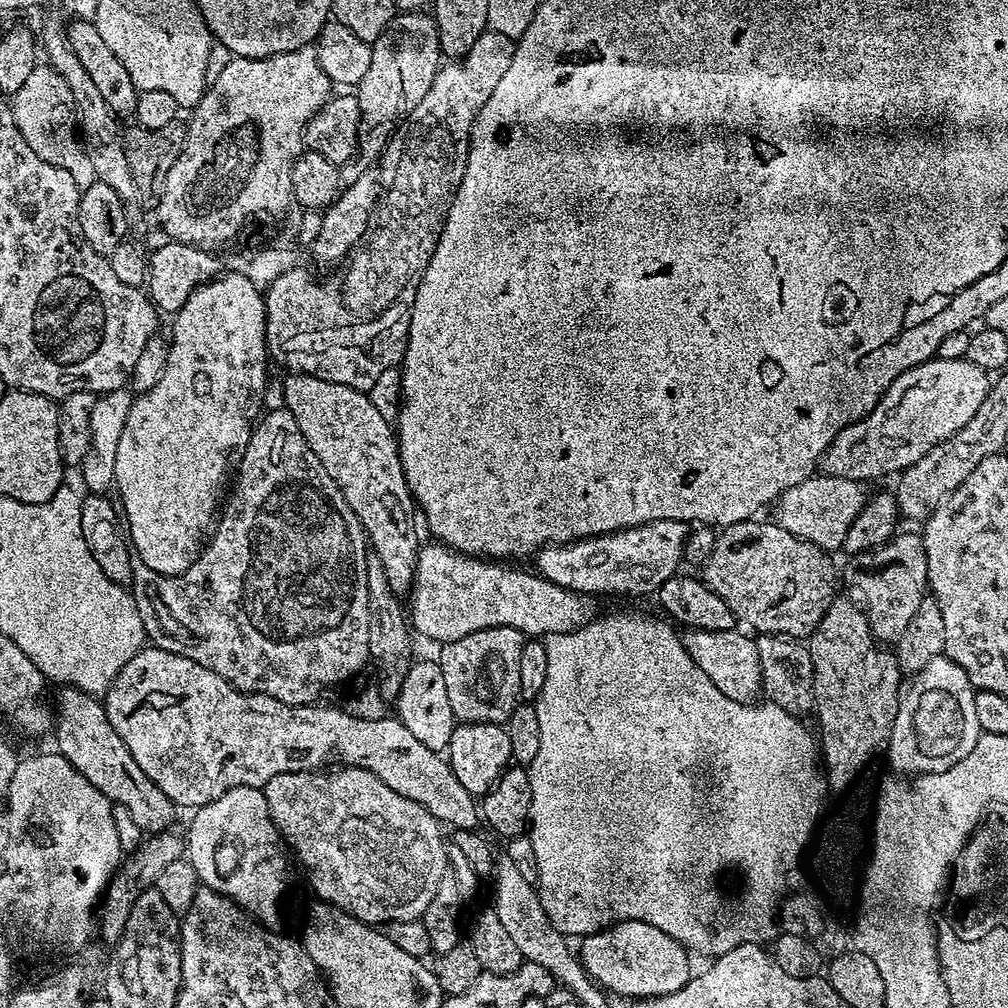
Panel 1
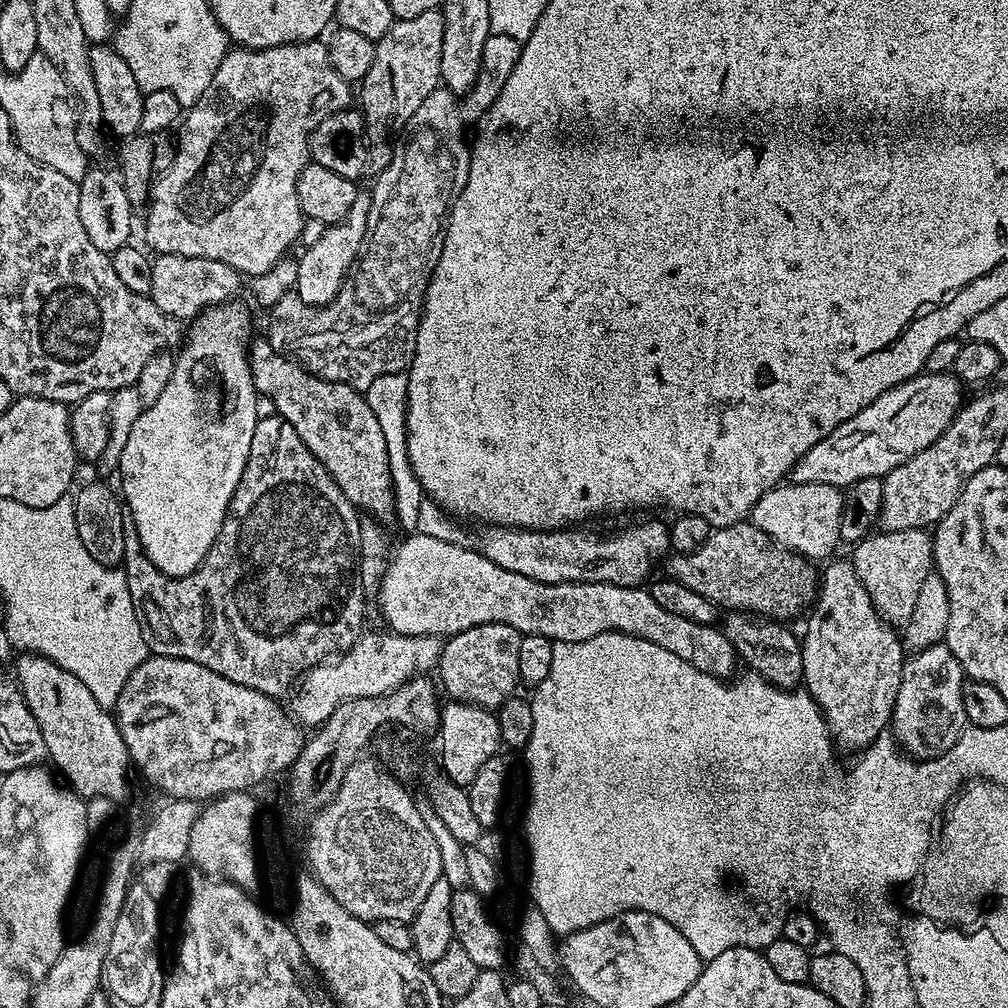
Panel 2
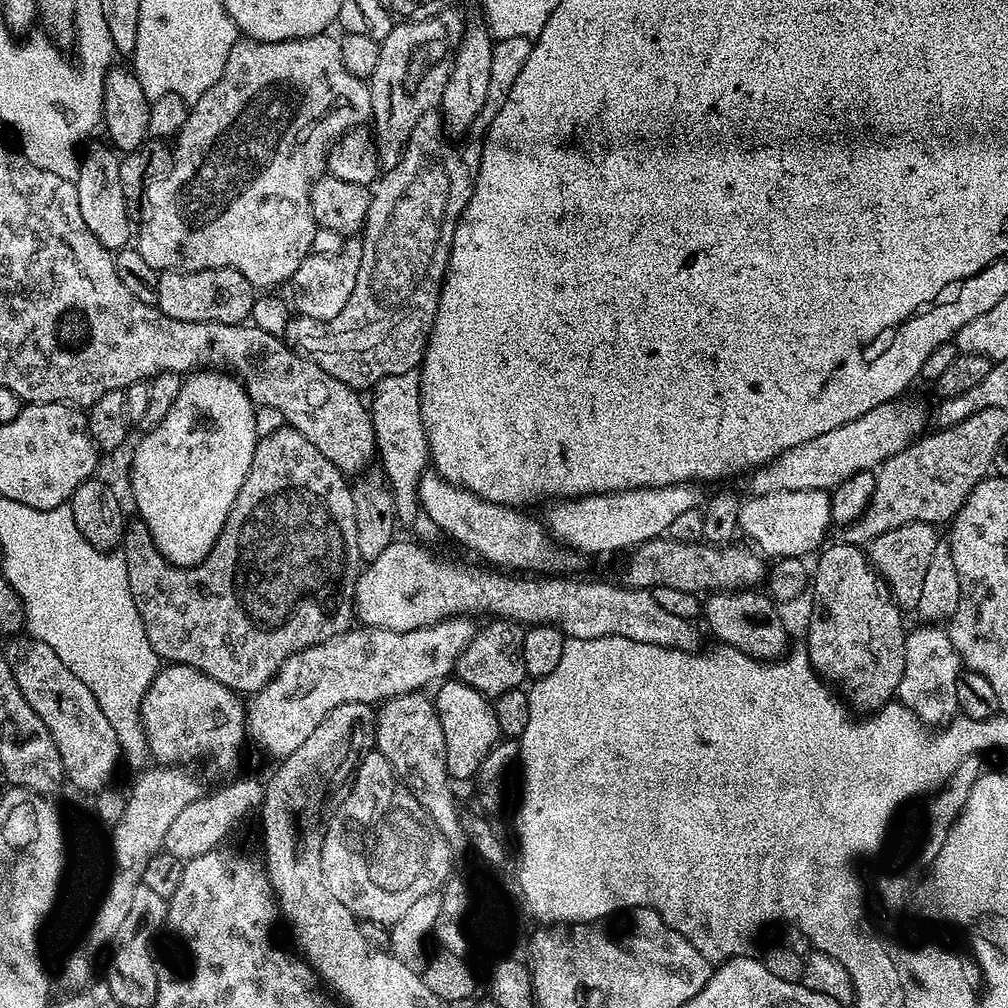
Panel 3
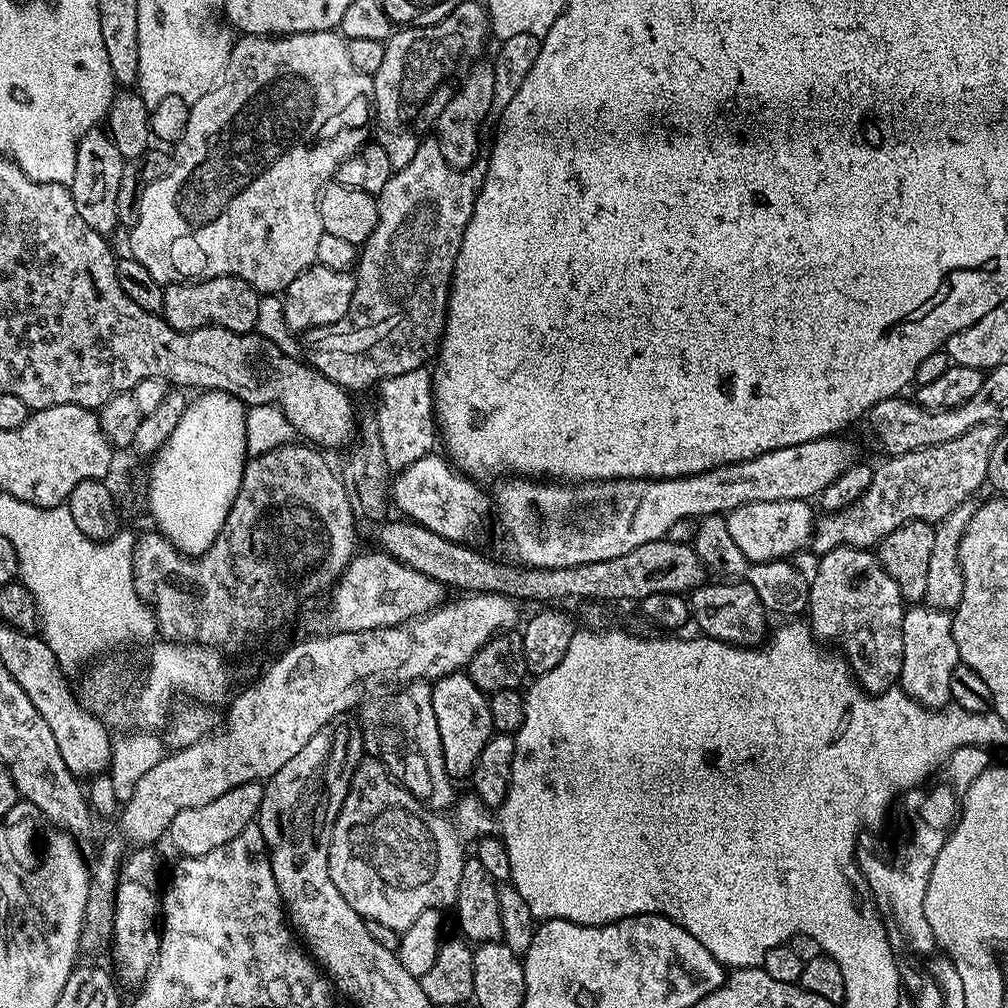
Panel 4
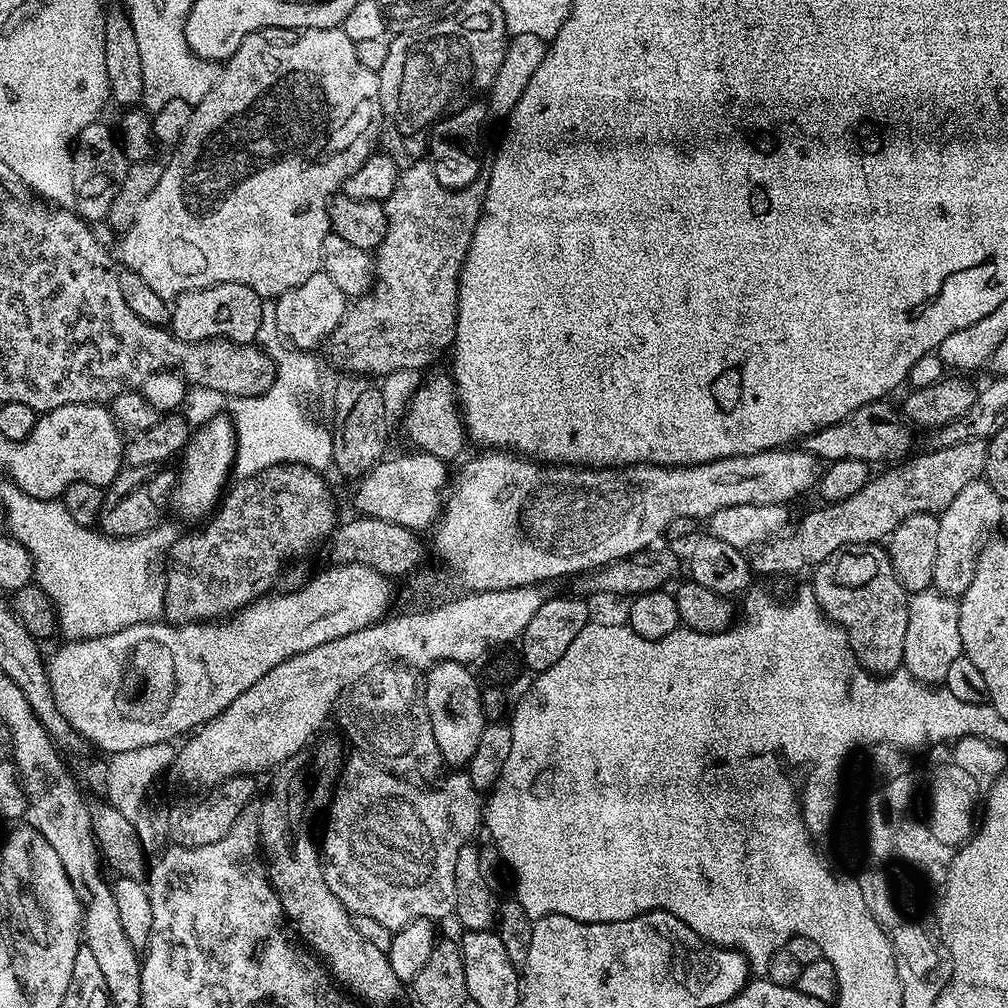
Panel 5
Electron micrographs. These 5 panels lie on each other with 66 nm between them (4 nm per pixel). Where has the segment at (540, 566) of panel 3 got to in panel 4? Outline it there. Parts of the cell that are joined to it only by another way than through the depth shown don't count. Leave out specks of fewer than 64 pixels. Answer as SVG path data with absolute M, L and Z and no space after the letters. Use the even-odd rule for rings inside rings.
M429 454L397 471L390 480L390 500L401 517L407 518L413 524L426 526L426 530L434 530L434 534L442 534L447 540L471 541L471 536L479 530L490 512L486 506L483 492L476 486L477 481L461 474L443 455Z

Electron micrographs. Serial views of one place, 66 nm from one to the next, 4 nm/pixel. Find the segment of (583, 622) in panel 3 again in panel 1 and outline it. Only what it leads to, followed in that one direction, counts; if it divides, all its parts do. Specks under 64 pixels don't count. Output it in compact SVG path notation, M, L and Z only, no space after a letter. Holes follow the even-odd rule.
M425 543L418 554L416 601L412 604L412 612L410 608L410 624L426 639L437 640L437 645L456 642L488 627L513 627L528 638L572 632L585 619L584 611L594 604L593 597L570 592L535 571L508 568L512 566L464 556L446 544L431 543ZM690 628L683 633L682 643L692 661L702 670L702 674L706 674L706 678L710 678L710 682L714 682L714 686L718 686L718 690L726 694L726 698L734 698L734 702L747 704L761 695L762 666L758 662L755 639L751 635L748 637L743 634L748 635L740 630L710 632Z

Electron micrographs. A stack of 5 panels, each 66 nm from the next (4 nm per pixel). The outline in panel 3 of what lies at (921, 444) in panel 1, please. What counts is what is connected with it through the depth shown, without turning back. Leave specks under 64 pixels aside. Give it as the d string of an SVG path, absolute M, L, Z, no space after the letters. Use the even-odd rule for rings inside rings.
M897 398L862 414L862 418L848 420L842 426L830 430L830 434L818 434L810 442L794 446L776 456L769 464L762 464L751 473L751 495L778 494L782 490L822 490L837 488L850 474L879 469L894 454L907 448L925 431L926 412L916 400Z

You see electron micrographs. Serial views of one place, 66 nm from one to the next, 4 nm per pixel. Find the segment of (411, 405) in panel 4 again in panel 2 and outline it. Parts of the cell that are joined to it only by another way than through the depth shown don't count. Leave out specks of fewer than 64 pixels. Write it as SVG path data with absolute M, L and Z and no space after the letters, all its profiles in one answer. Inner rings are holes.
M395 372L394 374L379 375L378 378L364 390L364 397L370 410L373 410L374 416L378 419L378 426L385 435L387 457L390 458L390 470L392 488L395 490L395 510L396 524L403 530L403 533L411 534L420 527L420 516L422 514L422 504L426 494L418 482L417 475L413 470L412 463L408 456L408 396L409 380L407 373Z

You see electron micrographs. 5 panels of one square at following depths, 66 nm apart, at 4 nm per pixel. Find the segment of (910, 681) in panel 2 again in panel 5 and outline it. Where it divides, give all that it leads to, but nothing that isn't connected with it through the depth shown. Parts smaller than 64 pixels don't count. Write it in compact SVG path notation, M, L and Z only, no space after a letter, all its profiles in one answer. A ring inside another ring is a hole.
M935 590L915 593L908 602L906 642L903 667L924 684L943 685L954 658L962 655L962 634L958 634L959 603L951 596L943 596Z

